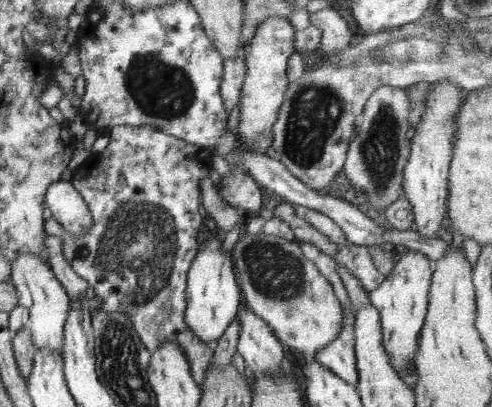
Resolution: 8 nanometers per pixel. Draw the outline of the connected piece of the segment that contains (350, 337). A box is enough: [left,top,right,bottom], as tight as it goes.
[313,309,358,387]

